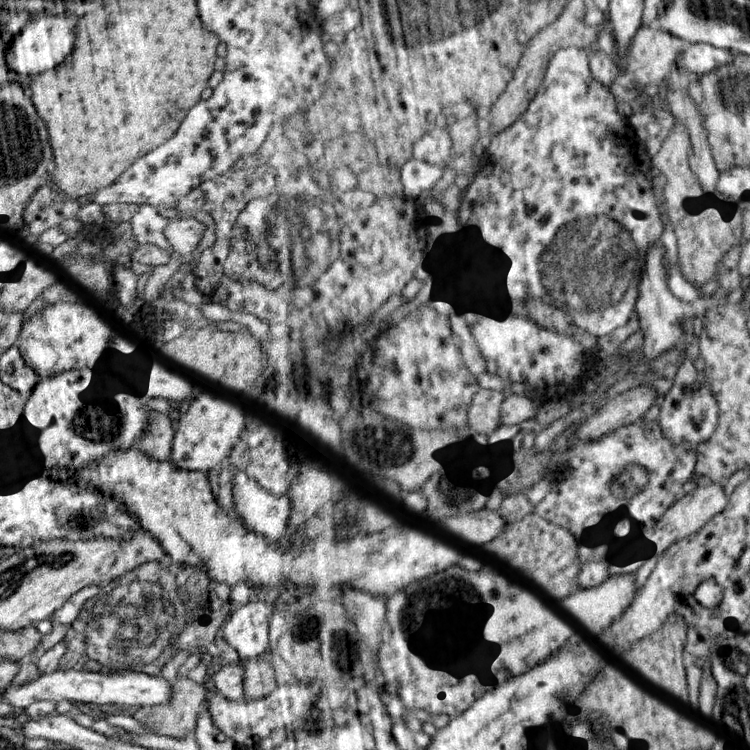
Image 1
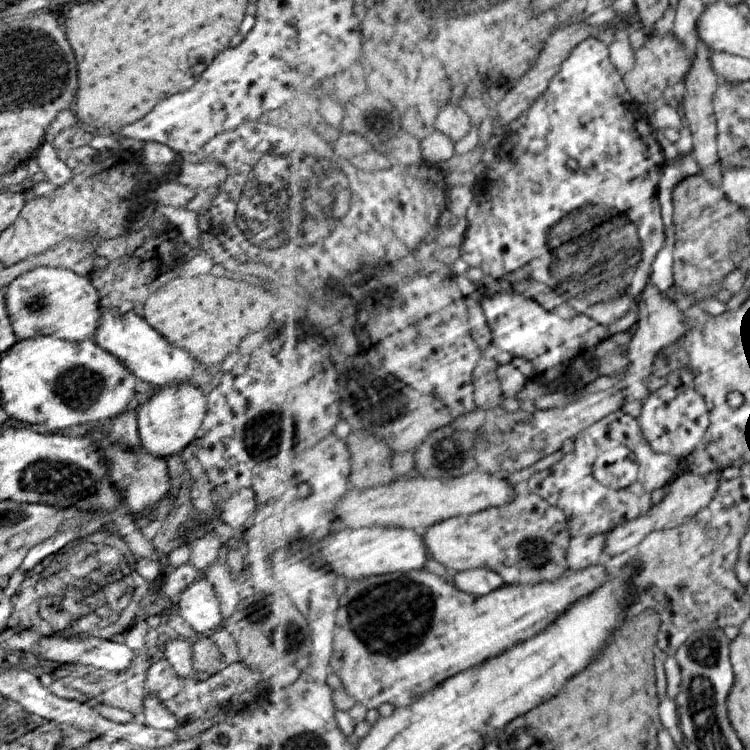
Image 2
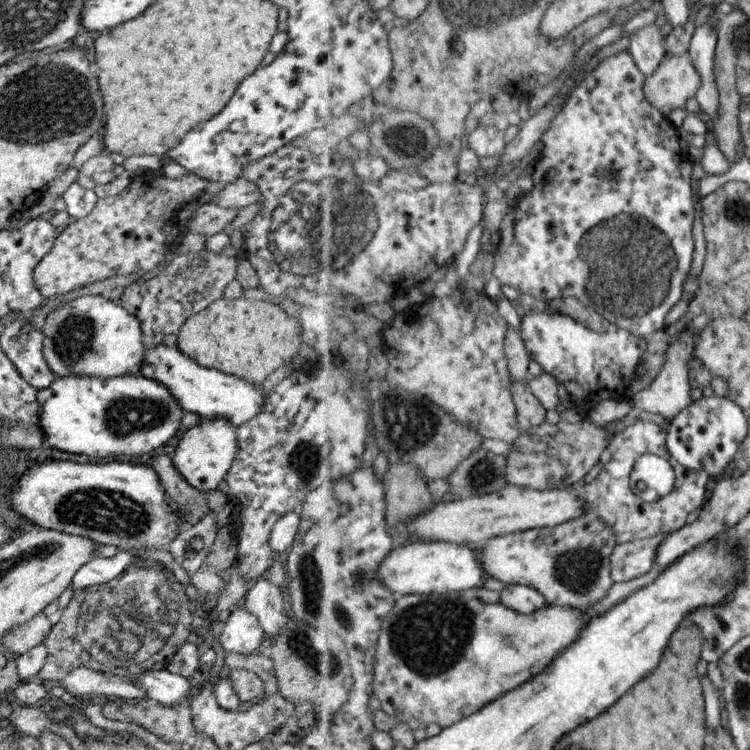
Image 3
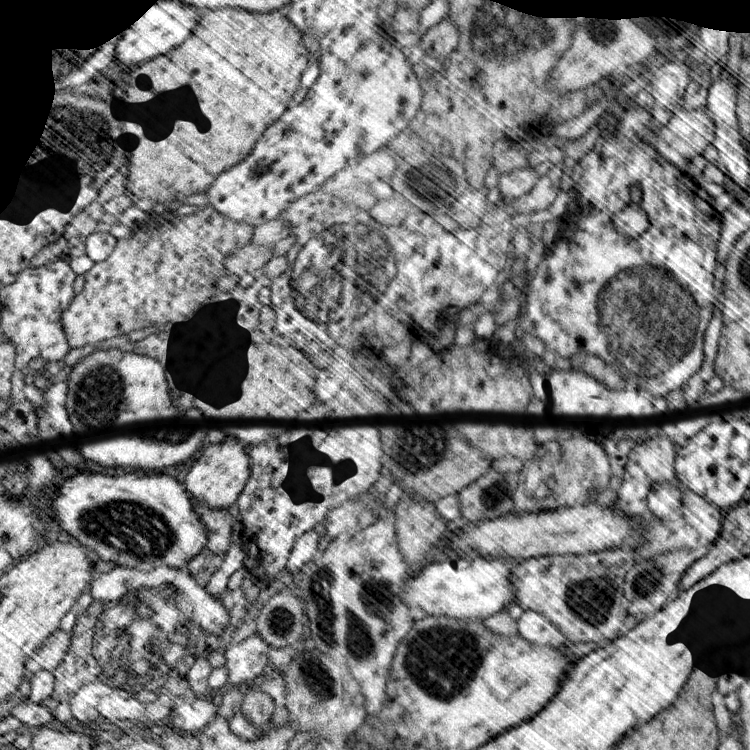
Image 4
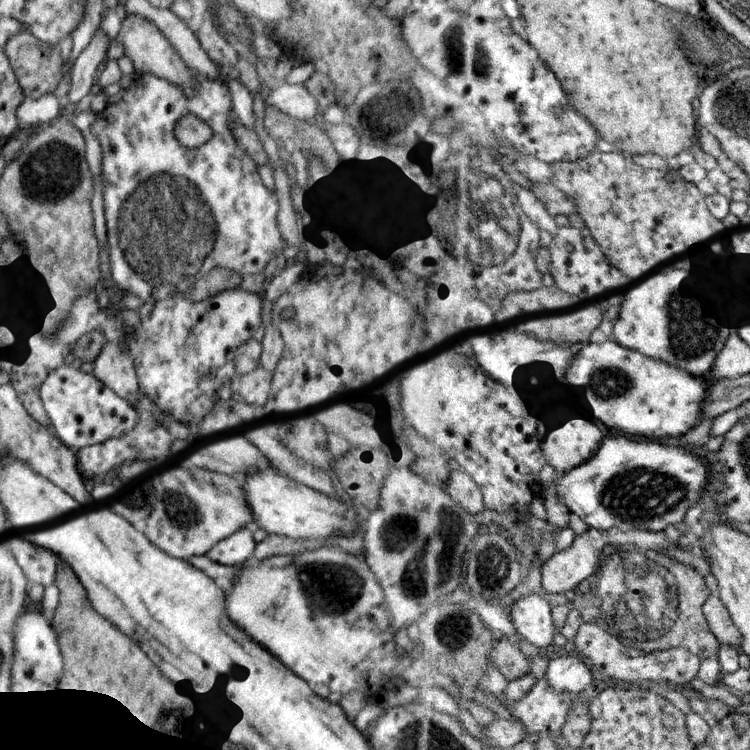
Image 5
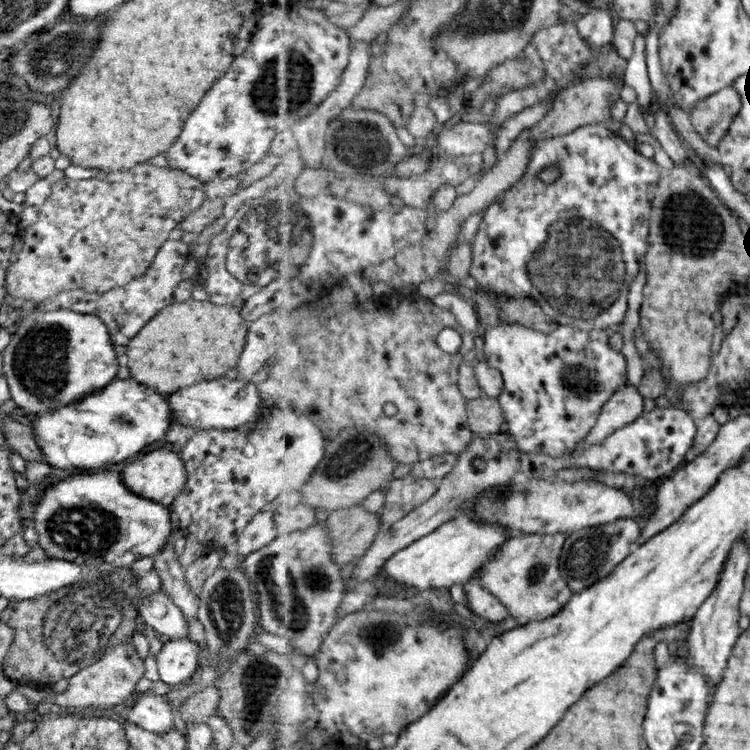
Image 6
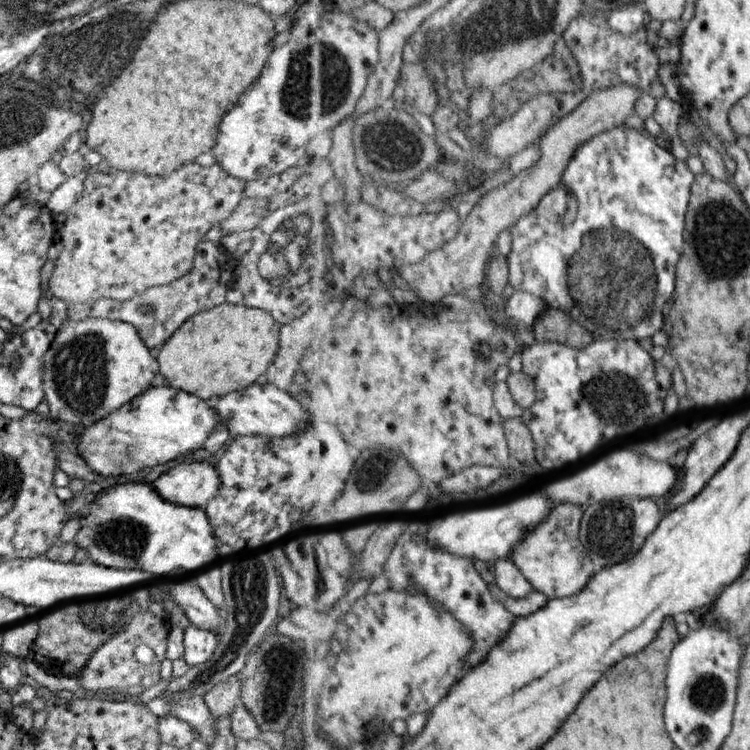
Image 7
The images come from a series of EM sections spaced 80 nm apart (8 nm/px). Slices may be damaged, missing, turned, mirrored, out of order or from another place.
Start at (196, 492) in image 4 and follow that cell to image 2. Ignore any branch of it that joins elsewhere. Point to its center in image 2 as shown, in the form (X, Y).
(170, 420)

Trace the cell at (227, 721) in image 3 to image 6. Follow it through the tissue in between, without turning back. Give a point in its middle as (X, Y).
(157, 747)

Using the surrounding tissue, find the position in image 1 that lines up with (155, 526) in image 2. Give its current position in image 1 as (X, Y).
(195, 554)

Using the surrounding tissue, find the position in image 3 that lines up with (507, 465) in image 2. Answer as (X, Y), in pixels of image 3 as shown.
(548, 479)

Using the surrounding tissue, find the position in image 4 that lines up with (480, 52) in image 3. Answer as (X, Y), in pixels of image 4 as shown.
(506, 93)

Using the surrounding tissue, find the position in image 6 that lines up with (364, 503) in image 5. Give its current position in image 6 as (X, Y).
(354, 552)

